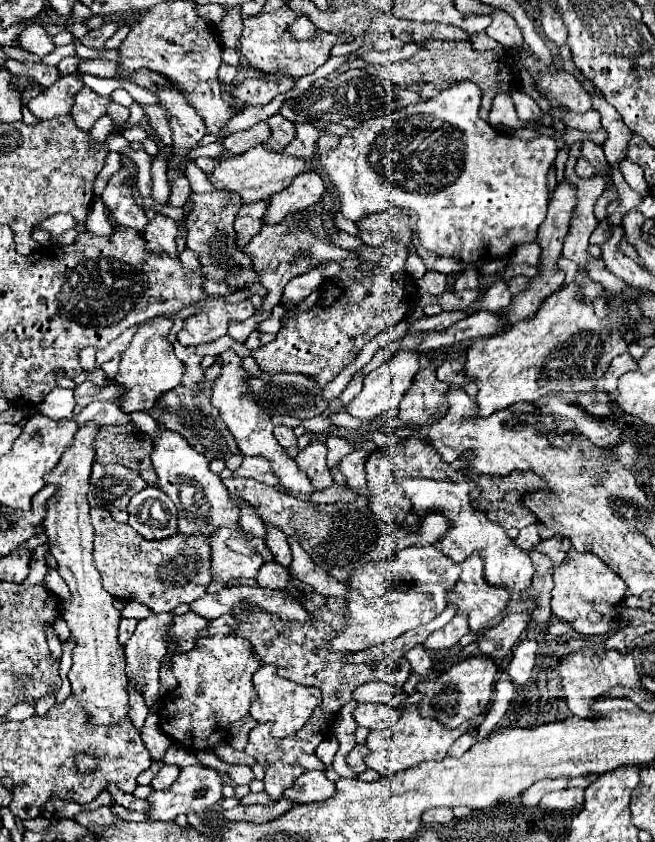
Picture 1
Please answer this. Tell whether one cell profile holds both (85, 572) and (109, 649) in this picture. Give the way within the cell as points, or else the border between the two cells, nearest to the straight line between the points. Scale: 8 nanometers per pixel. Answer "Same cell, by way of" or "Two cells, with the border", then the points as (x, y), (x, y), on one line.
Same cell, by way of (98, 611)

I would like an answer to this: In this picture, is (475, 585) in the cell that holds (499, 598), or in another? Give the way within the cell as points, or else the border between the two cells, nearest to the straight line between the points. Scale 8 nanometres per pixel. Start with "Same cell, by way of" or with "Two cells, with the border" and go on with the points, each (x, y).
Same cell, by way of (486, 596)

